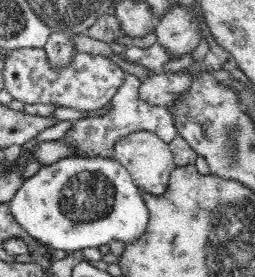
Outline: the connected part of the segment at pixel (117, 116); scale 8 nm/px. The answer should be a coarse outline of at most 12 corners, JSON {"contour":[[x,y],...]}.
{"contour":[[126,73],[106,115],[72,121],[62,140],[73,157],[115,158],[129,133],[149,131],[170,144],[169,108],[139,99]]}

